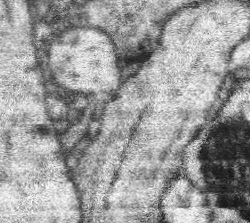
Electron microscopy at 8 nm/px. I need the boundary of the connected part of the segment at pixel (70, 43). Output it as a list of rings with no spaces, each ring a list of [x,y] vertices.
[[[70,26],[53,36],[47,51],[48,70],[51,70],[55,82],[75,95],[84,94],[95,104],[105,104],[110,98],[114,98],[116,90],[122,84],[122,59],[118,56],[113,38],[103,28]]]

